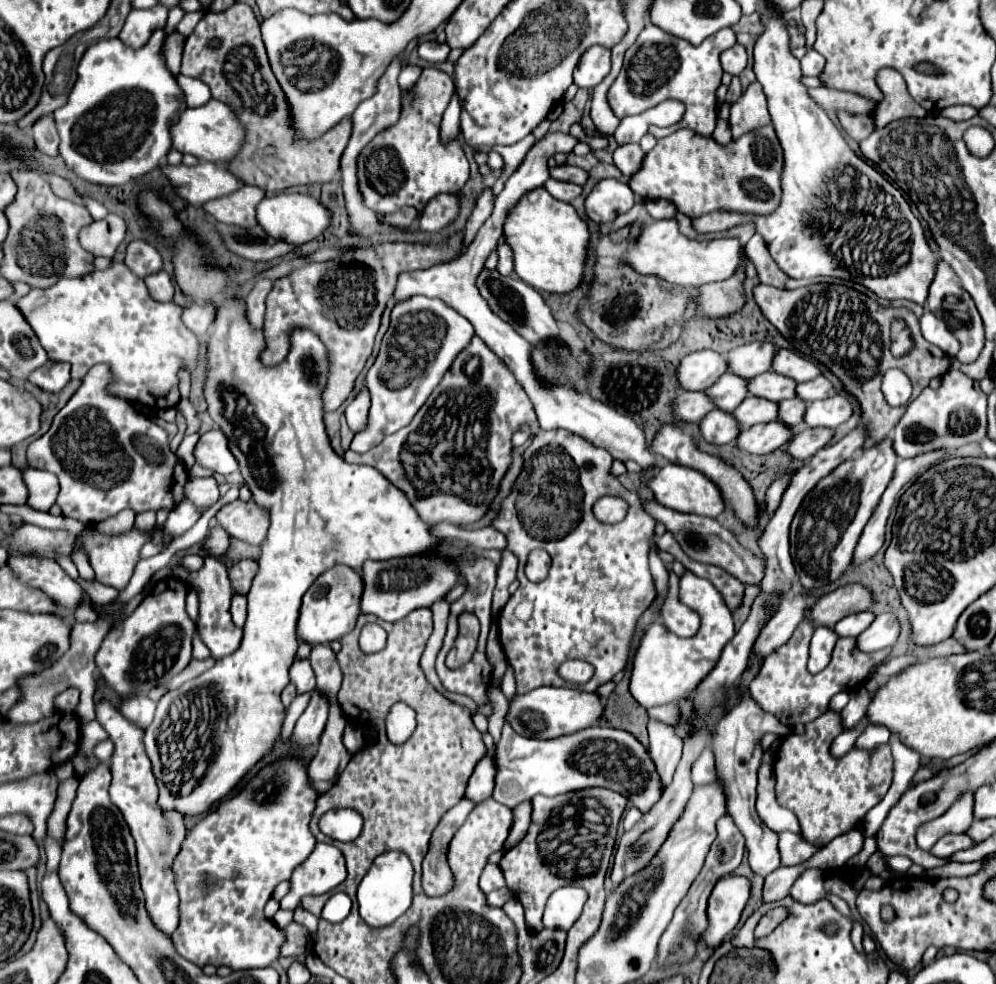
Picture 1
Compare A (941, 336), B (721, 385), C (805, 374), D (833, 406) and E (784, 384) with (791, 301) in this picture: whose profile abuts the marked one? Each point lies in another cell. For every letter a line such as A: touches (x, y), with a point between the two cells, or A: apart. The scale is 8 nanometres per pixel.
A: touches (930, 342)
B: apart
C: touches (814, 360)
D: touches (851, 397)
E: apart

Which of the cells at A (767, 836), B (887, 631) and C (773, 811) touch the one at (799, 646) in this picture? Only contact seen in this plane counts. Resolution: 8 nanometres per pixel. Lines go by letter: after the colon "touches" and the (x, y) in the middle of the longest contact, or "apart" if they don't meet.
A: touches (769, 712)
B: touches (870, 652)
C: apart

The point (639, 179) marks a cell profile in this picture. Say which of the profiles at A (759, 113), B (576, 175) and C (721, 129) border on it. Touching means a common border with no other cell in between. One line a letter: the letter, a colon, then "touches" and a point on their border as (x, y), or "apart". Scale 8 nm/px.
A: touches (751, 129)
B: apart
C: touches (720, 142)

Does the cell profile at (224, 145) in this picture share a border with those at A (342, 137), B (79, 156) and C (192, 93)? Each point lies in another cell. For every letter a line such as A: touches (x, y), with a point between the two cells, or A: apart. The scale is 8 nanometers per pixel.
A: touches (238, 119)
B: touches (173, 122)
C: touches (198, 106)

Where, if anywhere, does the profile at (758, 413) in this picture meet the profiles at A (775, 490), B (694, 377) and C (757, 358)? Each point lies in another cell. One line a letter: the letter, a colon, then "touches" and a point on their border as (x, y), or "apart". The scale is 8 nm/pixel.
A: apart
B: apart
C: apart

